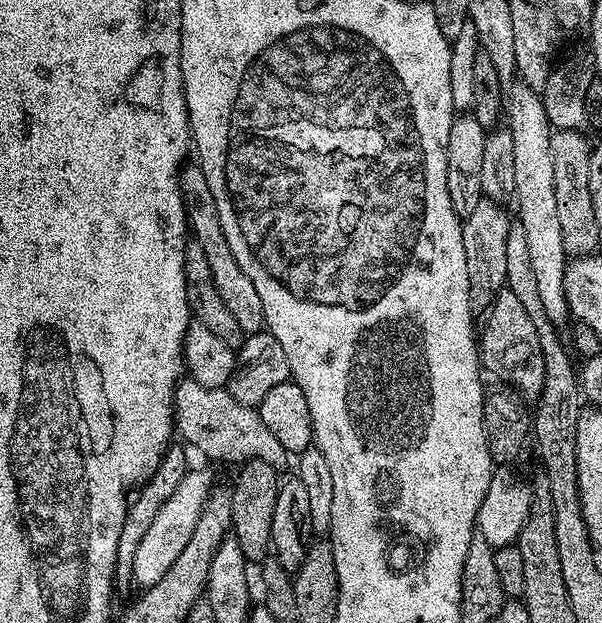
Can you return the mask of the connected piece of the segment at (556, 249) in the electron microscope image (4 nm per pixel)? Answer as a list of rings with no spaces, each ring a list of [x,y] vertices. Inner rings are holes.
[[[515,80],[505,94],[505,126],[507,122],[506,129],[513,140],[513,169],[517,179],[514,196],[514,201],[519,202],[517,222],[525,228],[531,267],[541,295],[541,305],[545,307],[545,316],[549,322],[562,324],[569,318],[565,300],[565,272],[569,255],[565,240],[561,240],[557,192],[553,188],[553,152],[549,152],[553,127],[549,116],[545,116],[545,104],[535,88],[522,80]]]

